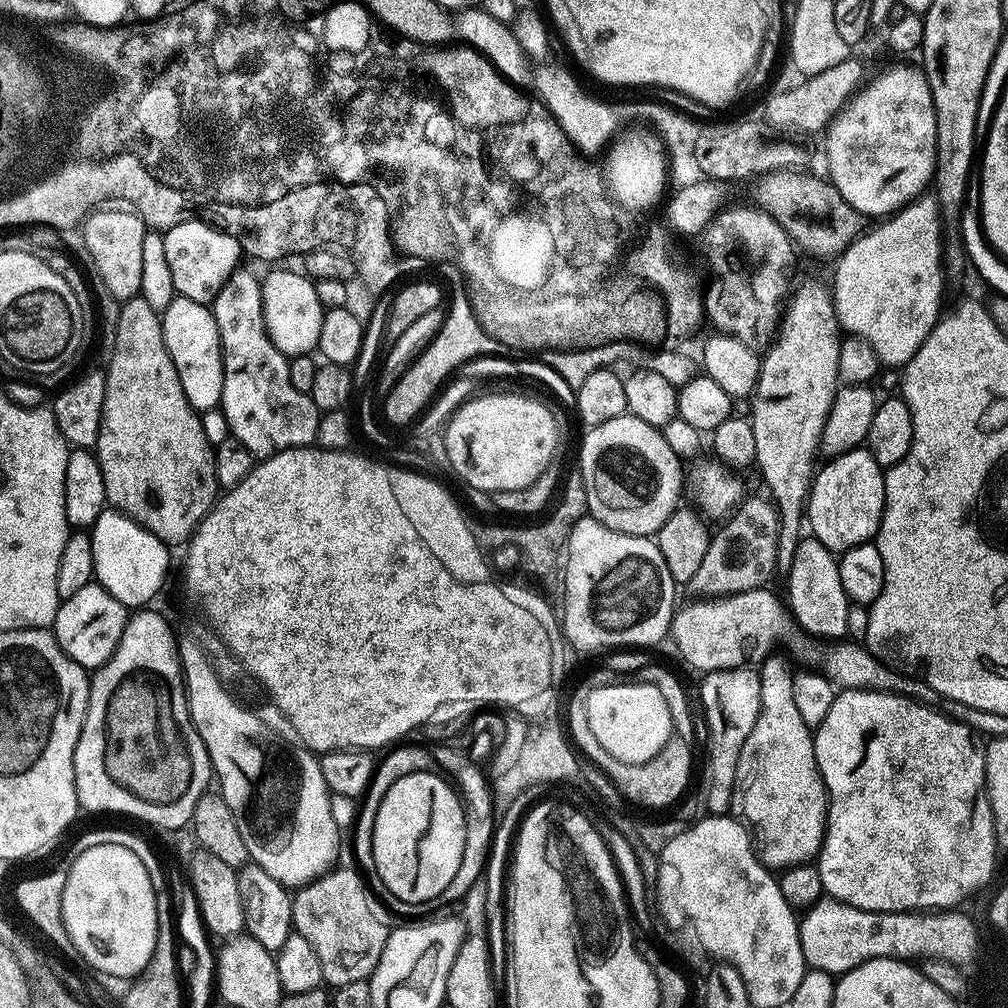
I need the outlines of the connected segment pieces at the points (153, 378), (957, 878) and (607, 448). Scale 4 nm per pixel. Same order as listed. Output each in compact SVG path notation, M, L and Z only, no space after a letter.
M141 295L123 301L123 303L119 305L119 308L120 313L116 316L116 333L112 336L112 357L109 358L108 368L106 367L106 371L104 372L106 398L102 402L102 422L100 423L100 434L96 439L94 455L96 461L100 463L102 482L106 482L106 498L108 499L108 504L111 505L115 511L123 512L125 516L129 516L132 520L137 520L143 528L150 530L150 534L157 536L163 544L175 546L175 544L182 543L183 540L185 543L185 541L191 537L197 526L200 525L200 521L212 511L212 506L218 499L214 450L208 443L208 439L202 430L200 416L190 406L190 402L182 390L182 382L178 382L178 370L174 370L174 362L166 350L164 321L161 313L156 312L154 306L150 306L150 302L146 302L146 298Z
M846 688L837 691L834 698L834 706L830 706L830 714L826 714L826 718L822 718L822 722L814 729L814 754L818 762L818 770L824 779L824 785L828 791L828 811L826 813L826 827L824 829L824 844L820 848L818 857L818 867L820 869L820 877L822 878L822 886L825 893L831 899L841 900L855 908L862 910L870 910L871 912L918 912L921 910L952 910L967 898L971 892L982 887L984 883L992 876L992 871L996 868L996 852L998 853L998 845L996 842L996 831L994 830L994 818L992 817L992 807L988 801L988 790L984 787L984 754L981 745L978 743L977 733L972 731L970 726L966 726L962 722L948 716L939 707L931 704L924 704L921 700L913 699L911 696L905 696L901 692L884 692L881 688Z
M625 414L618 418L610 418L610 422L602 422L602 426L589 428L583 434L585 436L580 444L578 470L586 486L590 515L610 530L618 530L622 534L631 536L655 537L656 531L681 503L680 492L682 496L682 487L686 478L683 469L680 470L681 457L676 456L674 450L670 450L663 431L650 422L642 422L642 418Z

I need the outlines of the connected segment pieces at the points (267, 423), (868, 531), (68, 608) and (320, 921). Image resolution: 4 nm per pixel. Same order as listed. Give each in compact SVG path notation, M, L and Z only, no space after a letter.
M244 266L237 267L220 287L220 293L212 301L210 307L220 335L220 349L224 359L224 377L222 378L222 398L219 411L224 413L228 423L231 439L237 440L254 458L272 456L287 448L306 448L316 444L316 431L322 415L312 401L311 395L294 390L294 382L290 382L288 369L289 357L283 356L274 346L264 325L262 310L261 277L247 272Z
M864 446L852 448L840 456L833 456L827 463L825 468L823 465L815 473L812 481L812 490L808 494L806 505L806 524L809 529L812 527L811 535L818 542L822 542L822 546L826 546L833 554L842 554L859 544L875 541L884 513L885 469L880 467L880 463L868 453L867 447Z
M93 582L82 586L82 590L78 590L78 594L74 594L74 598L61 603L60 608L56 611L54 635L57 642L60 643L61 650L75 664L86 670L95 670L100 668L114 654L114 650L122 638L122 630L128 625L129 615L129 609L125 608L122 602L118 602L118 598L111 596L101 584Z
M333 867L303 886L295 889L292 898L292 926L295 932L302 934L318 954L322 962L323 983L339 986L346 982L368 980L386 950L386 938L390 938L394 927L393 913L378 898L374 898L371 887L352 868Z

